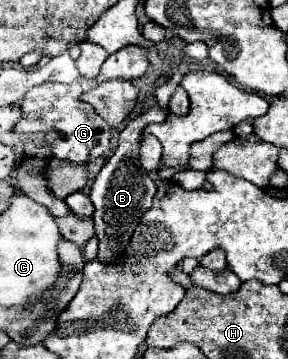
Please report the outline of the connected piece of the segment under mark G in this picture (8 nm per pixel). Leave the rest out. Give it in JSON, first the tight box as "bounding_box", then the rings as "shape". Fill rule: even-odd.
{"bounding_box":[18,83,110,163],"shape":[[[42,83],[32,87],[18,105],[22,107],[24,117],[18,121],[18,133],[44,131],[46,141],[52,145],[52,155],[70,163],[88,163],[98,155],[108,153],[110,145],[110,125],[84,101],[80,95],[88,89],[88,83]]]}

